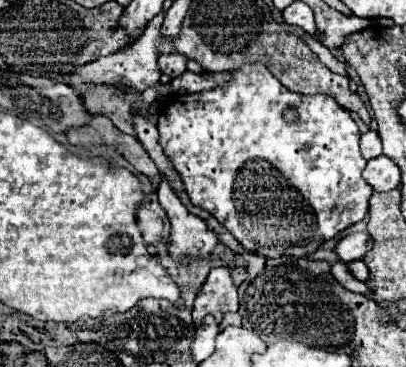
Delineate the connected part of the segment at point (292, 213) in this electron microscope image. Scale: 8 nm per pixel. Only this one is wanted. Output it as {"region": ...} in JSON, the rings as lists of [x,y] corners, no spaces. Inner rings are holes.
{"region":[[[251,62],[251,64],[243,64],[239,70],[235,70],[233,80],[223,88],[197,92],[197,94],[185,94],[185,96],[171,96],[169,100],[171,102],[161,108],[161,116],[157,120],[159,144],[161,144],[163,152],[167,154],[167,158],[171,160],[175,170],[179,172],[179,176],[185,184],[185,192],[189,194],[193,206],[199,206],[199,208],[207,210],[211,216],[215,216],[217,222],[223,224],[247,252],[255,252],[255,250],[265,248],[265,246],[281,246],[293,256],[309,256],[325,240],[335,238],[341,230],[357,224],[367,214],[369,198],[371,198],[373,190],[371,190],[371,186],[367,186],[367,182],[363,182],[363,176],[361,176],[363,166],[367,164],[367,160],[359,152],[359,136],[361,134],[359,134],[359,128],[353,122],[351,114],[345,108],[341,108],[333,98],[323,96],[323,94],[315,94],[315,96],[295,94],[295,92],[287,90],[263,64]],[[287,108],[297,110],[297,120],[295,122],[285,122],[283,114],[285,114]]]}

